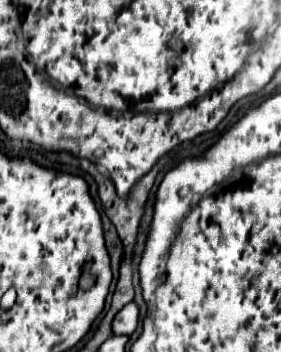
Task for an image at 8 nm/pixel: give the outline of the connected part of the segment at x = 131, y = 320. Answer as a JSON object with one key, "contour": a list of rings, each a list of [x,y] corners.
{"contour":[[[127,303],[113,319],[111,333],[113,335],[131,335],[139,321],[139,309],[135,303]]]}

